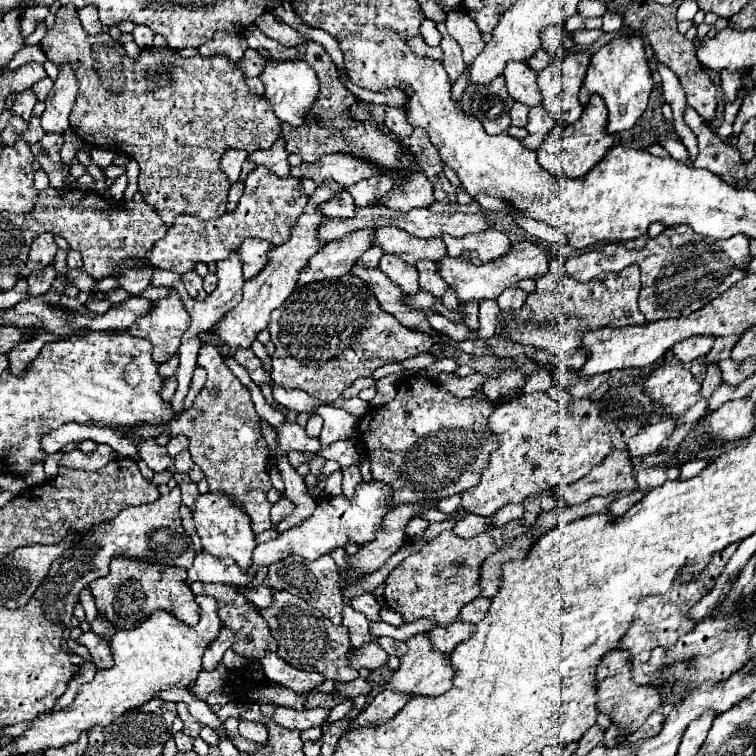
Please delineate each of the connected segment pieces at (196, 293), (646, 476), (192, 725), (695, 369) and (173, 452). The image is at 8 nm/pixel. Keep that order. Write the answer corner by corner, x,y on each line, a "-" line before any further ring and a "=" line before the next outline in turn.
187,272
187,274
181,274
185,286
187,286
187,292
193,300
205,300
207,298
207,292
203,290
203,278
197,274
197,272
=
657,466
657,468
643,468
635,474
635,482
645,492
645,488
653,490
667,480
677,480
679,478
679,468
677,466
=
177,702
177,714
179,714
179,718
185,724
183,726
183,732
189,734
189,736
193,736
193,738
197,738
199,736
199,730
203,728
203,724
199,724
197,720
193,720
193,716
189,714
189,710
187,710
187,706
183,702
=
697,358
689,364
689,368
693,376
695,376
695,380
701,384
706,374
705,360
702,358
=
173,436
165,448
167,448
169,456
177,456
181,450
187,448
187,438
185,436

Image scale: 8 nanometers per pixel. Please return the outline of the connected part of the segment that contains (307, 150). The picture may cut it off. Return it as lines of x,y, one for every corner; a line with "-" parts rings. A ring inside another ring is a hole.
251,26
245,32
245,38
247,38
249,48
253,48
253,50
265,48
275,62
305,60
317,72
319,96
313,102
313,110
307,112
305,122
299,128
293,128
291,124
281,122
281,138
285,138
285,150
289,154
301,156
303,162
317,162
325,154
345,152
349,156
357,156
361,160
369,160
369,162
377,164
377,168
381,168
383,174
393,178
393,186
401,186
409,172
417,172
419,158
409,148
405,148
401,142
397,142
389,132
383,132
379,128
379,124
373,120
373,116
369,112
369,102
359,100
355,94
351,94
341,84
337,66
321,44
303,42
299,46
283,46
281,42
267,38
257,26

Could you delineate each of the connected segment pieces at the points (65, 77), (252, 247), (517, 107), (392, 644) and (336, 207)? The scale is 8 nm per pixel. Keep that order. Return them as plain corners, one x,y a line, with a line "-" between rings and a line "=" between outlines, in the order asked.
61,64
55,86
45,100
47,108
41,116
41,126
45,132
65,132
69,128
67,118
71,114
75,96
77,96
77,78
73,76
69,64
=
249,238
239,246
245,280
249,280
249,278
257,276
257,272
261,272
261,268
265,266
265,260
269,260
271,248
275,248
275,246
265,244
265,240
257,240
257,238
=
515,102
511,108
511,124
513,126
525,126
527,124
527,114
529,114
529,106
=
383,636
383,638
379,638
377,640
377,644
389,654
389,656
403,656
405,652
407,652
407,644
405,642
399,642
399,640
393,640
393,638
387,638
387,636
=
347,190
337,192
337,196
333,196
333,200
327,200
325,204
321,204
321,212
325,216
339,216
339,218
351,218
355,214
355,204
353,198
349,196

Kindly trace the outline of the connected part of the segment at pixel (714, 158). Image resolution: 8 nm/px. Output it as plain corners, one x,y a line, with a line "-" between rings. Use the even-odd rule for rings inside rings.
689,106
683,112
683,120
697,136
699,154
693,166
711,170
727,184
737,186
745,178
745,164
741,162
733,142
727,138
719,138
715,132
711,132
711,128
703,124
703,118

